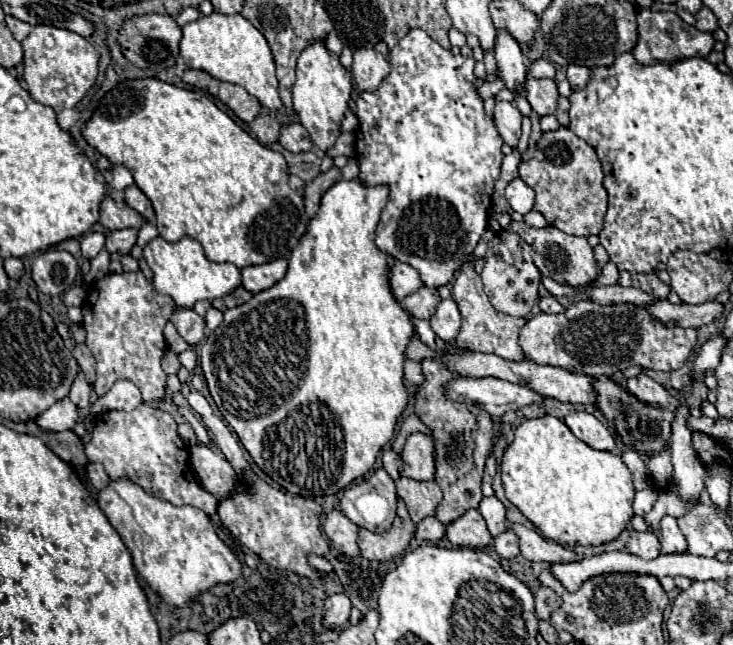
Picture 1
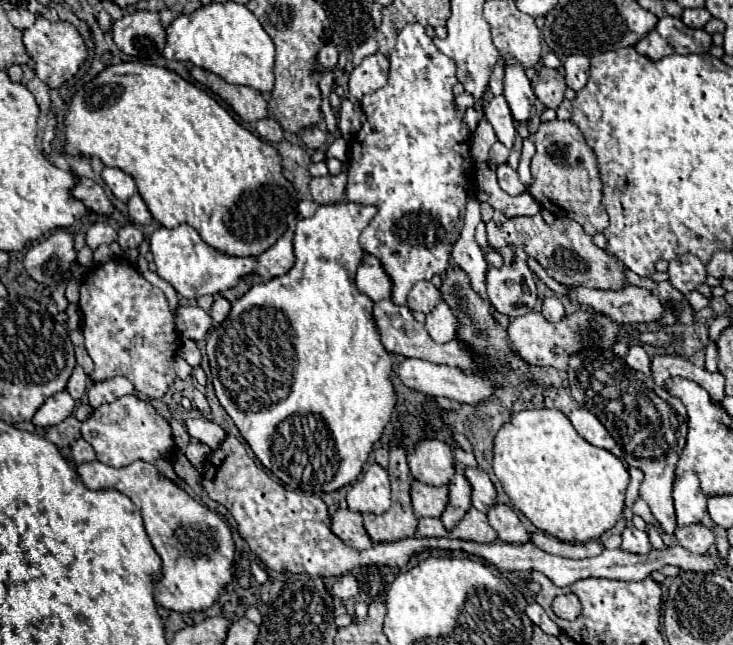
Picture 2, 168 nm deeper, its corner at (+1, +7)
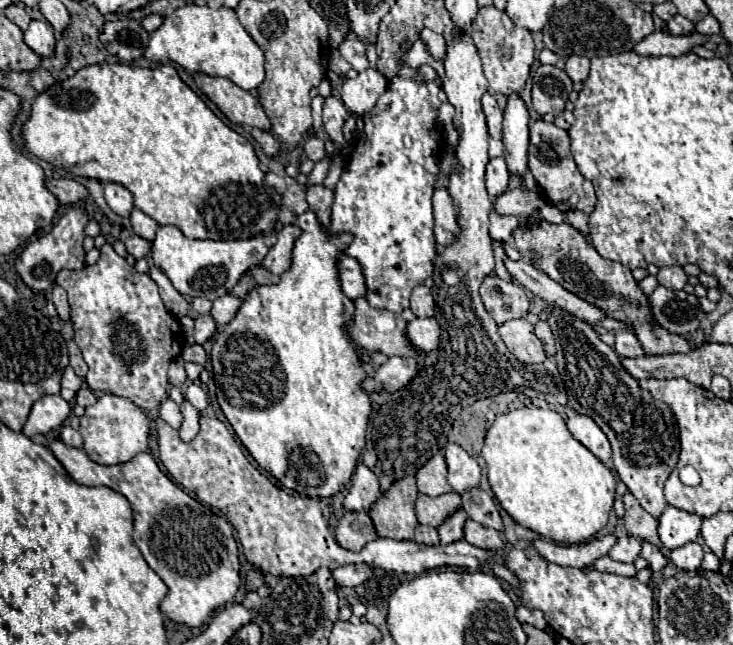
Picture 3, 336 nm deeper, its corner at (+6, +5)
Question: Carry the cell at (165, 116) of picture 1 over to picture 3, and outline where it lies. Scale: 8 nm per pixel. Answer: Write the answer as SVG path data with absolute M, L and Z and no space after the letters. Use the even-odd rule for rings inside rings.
M98 63L76 71L70 79L62 83L54 83L44 93L36 97L32 103L32 115L24 125L24 139L26 149L34 153L38 159L44 159L56 167L62 167L78 177L92 177L102 181L116 181L124 185L134 195L134 205L150 215L158 225L176 225L188 239L214 239L214 241L232 241L232 239L250 239L256 235L266 235L274 231L278 221L278 211L282 207L282 197L276 193L274 187L266 185L266 173L260 169L260 159L252 147L252 143L232 131L220 117L212 113L212 109L178 77L172 65L160 65L154 69L142 69L122 63Z

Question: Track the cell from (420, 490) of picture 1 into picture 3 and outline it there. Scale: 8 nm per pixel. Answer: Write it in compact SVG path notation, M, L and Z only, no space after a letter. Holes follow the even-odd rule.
M444 493L438 497L428 497L428 495L418 495L416 499L416 517L424 525L438 527L450 513L454 513L460 507L460 495Z

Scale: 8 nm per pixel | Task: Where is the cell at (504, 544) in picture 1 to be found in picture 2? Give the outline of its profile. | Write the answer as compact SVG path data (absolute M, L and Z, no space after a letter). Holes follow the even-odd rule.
M495 503L487 511L489 525L497 531L499 539L505 543L527 543L529 533L523 529L519 517L513 513L511 507Z

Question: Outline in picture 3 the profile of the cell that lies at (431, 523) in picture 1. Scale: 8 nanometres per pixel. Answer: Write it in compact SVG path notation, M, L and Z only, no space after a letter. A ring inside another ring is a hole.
M418 525L414 541L424 543L424 545L436 545L438 543L438 531L430 525Z

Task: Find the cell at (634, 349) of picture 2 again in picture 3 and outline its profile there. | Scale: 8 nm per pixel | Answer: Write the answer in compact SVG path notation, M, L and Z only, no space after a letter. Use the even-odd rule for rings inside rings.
M624 329L624 331L618 331L618 333L616 333L614 351L616 351L620 357L630 357L630 359L644 357L644 349L642 349L642 345L638 343L636 335L634 335L630 329Z

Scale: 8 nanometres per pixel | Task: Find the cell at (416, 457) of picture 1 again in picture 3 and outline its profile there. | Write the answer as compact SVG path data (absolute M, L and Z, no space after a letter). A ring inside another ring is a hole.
M438 453L432 459L428 459L428 463L424 463L418 471L416 471L416 481L418 481L418 491L430 497L442 495L442 493L450 493L452 487L446 481L446 461L444 457Z

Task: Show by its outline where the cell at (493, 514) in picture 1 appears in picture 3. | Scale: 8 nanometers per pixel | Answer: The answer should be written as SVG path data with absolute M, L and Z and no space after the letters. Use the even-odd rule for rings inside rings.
M448 445L444 457L448 463L448 483L458 495L480 487L480 467L474 457L458 445Z

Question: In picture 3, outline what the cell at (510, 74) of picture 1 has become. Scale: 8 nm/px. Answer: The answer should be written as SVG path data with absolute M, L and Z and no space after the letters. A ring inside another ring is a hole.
M518 93L508 95L508 105L504 109L504 139L506 153L504 159L508 163L510 173L524 175L528 163L528 109Z

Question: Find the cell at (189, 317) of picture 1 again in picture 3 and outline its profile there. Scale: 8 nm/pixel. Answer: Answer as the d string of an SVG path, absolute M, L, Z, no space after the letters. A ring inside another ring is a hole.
M198 315L194 319L194 339L196 339L196 343L204 345L206 339L210 339L214 331L216 331L216 323L210 315Z

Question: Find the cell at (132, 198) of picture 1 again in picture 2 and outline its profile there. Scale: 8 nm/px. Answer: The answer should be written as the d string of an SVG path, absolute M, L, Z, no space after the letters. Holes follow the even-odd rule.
M135 193L129 199L127 207L129 207L129 217L133 223L137 223L137 225L151 225L153 223L153 217L151 217L151 213L149 213L149 209L139 193Z

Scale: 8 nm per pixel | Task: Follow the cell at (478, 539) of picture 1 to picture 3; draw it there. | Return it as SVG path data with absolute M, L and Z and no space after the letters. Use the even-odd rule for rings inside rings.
M466 519L464 523L464 539L480 549L490 549L490 551L496 551L496 549L502 549L504 547L504 539L502 539L502 533L496 531L496 529L490 529L490 527L484 527L472 519Z

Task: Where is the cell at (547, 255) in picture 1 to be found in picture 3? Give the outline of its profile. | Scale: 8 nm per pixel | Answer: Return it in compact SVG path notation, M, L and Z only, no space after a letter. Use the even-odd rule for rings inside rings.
M534 211L514 231L512 245L524 257L528 257L534 265L538 265L548 277L552 277L556 283L560 283L564 289L594 303L600 309L604 309L608 313L608 317L630 323L636 337L640 339L646 355L672 355L672 353L690 351L690 345L684 337L672 335L652 323L652 311L648 305L648 297L642 295L630 269L626 269L620 263L600 257L600 253L586 241L586 237L578 229L574 229L570 223L554 225L554 223L544 221L540 217L540 213Z

